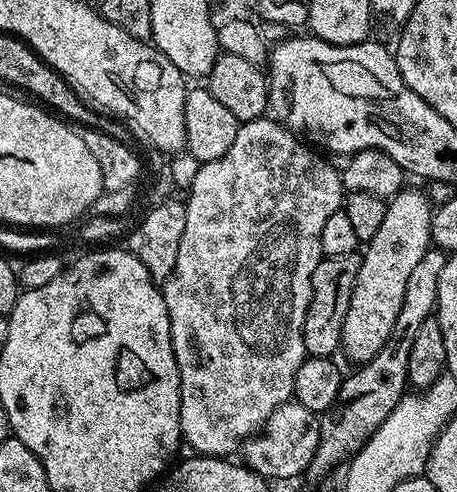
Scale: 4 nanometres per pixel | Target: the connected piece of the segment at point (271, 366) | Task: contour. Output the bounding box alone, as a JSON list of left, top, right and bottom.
[161,115,345,458]

